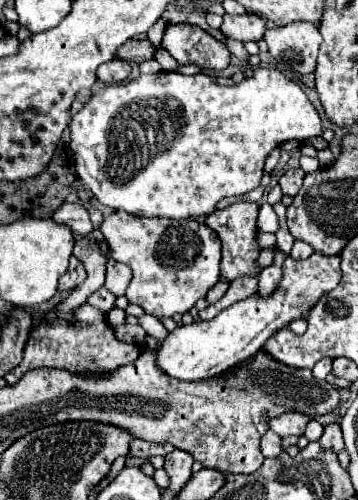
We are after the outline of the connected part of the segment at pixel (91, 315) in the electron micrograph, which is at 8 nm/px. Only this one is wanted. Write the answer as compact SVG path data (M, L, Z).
M84 306L84 308L78 308L76 310L76 318L78 322L86 322L86 324L94 324L94 322L106 322L102 312L92 308L92 306Z

